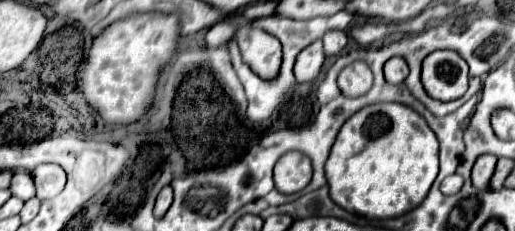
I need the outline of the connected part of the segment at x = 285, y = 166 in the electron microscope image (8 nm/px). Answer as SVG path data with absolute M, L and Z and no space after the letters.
M289 151L275 165L275 187L281 193L297 193L309 185L311 175L311 159L301 151Z

